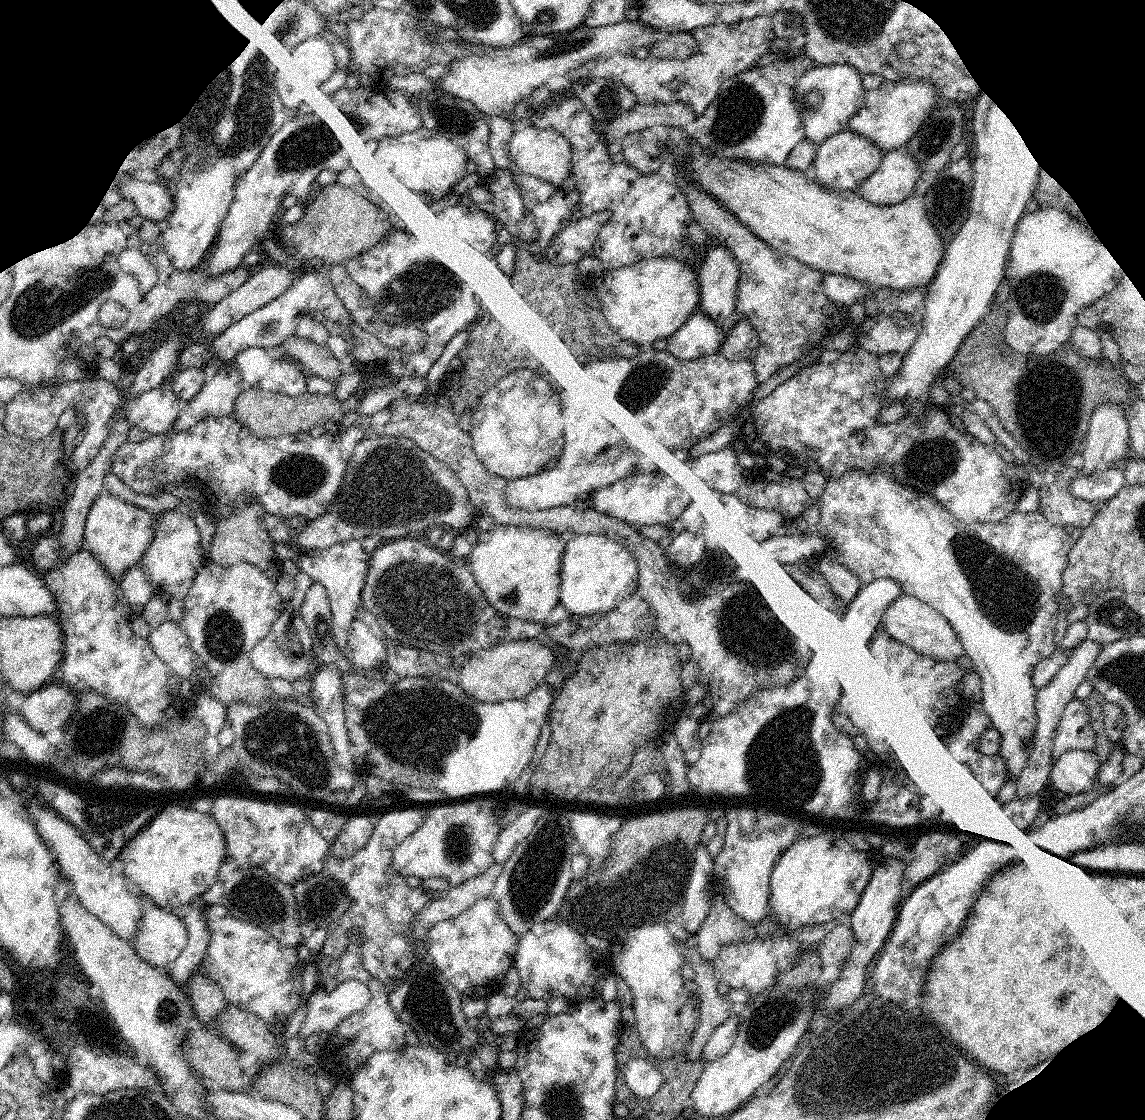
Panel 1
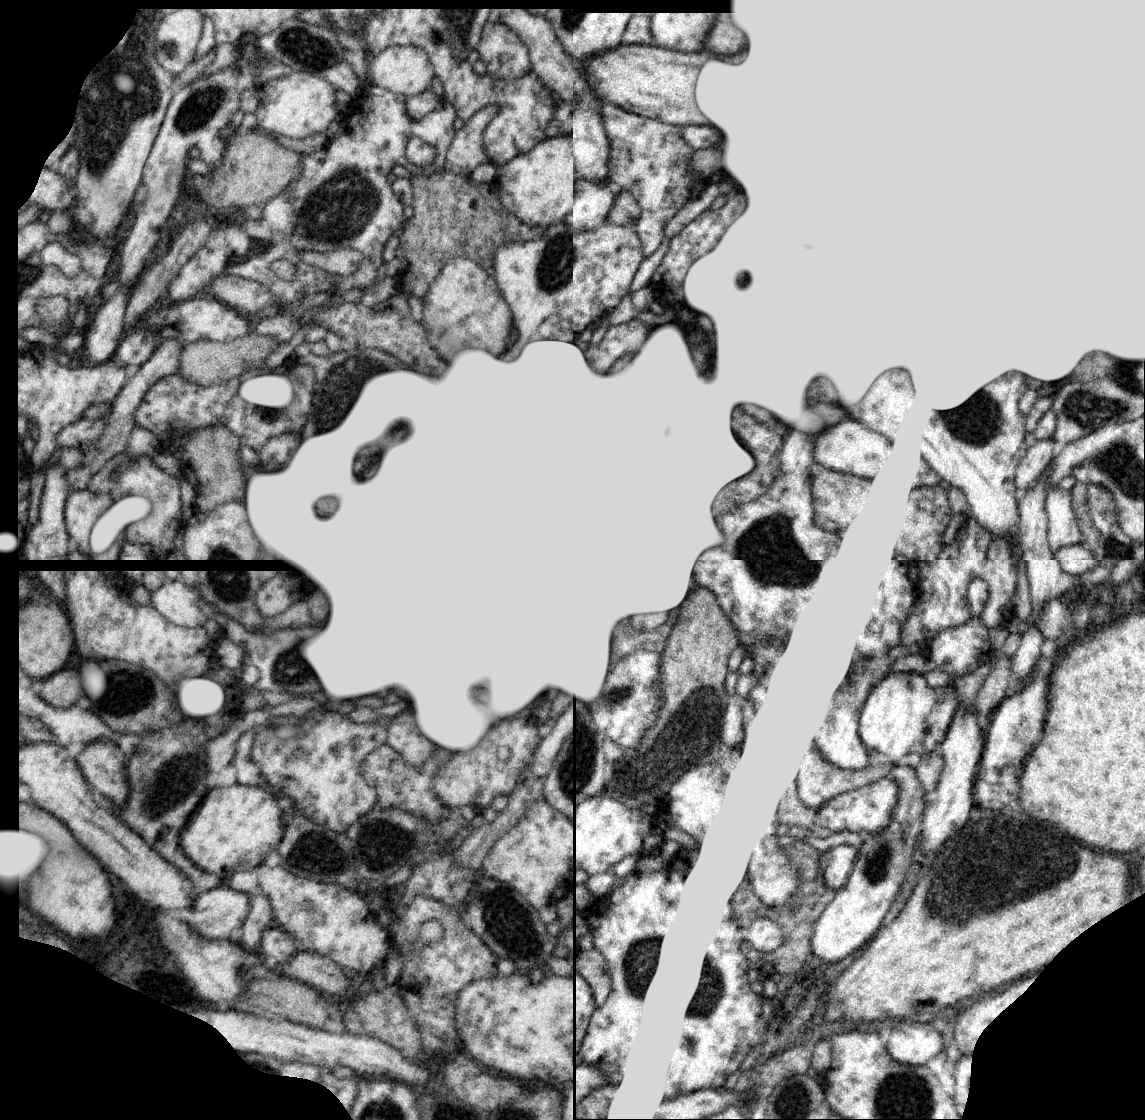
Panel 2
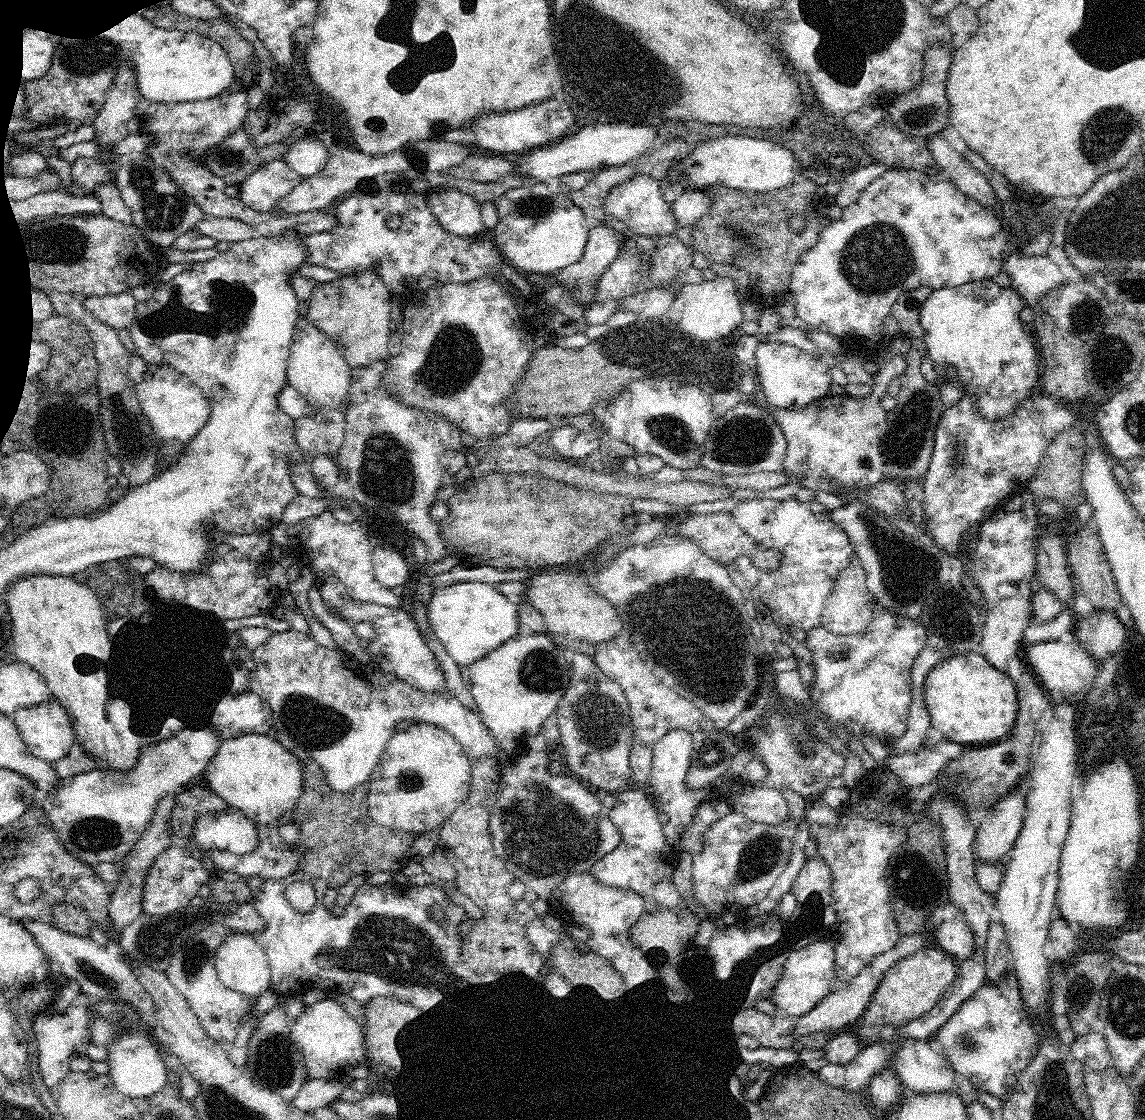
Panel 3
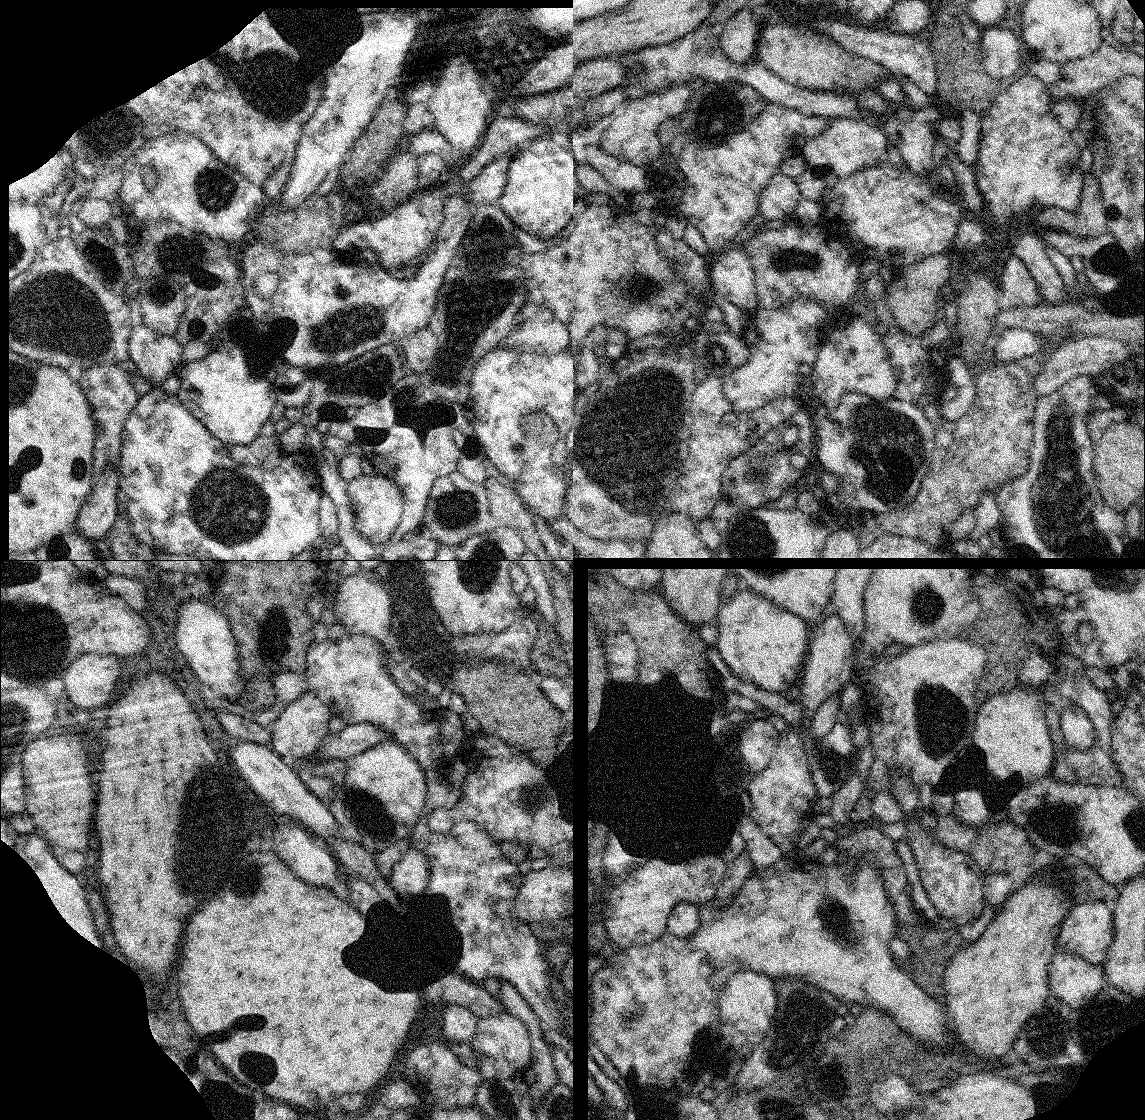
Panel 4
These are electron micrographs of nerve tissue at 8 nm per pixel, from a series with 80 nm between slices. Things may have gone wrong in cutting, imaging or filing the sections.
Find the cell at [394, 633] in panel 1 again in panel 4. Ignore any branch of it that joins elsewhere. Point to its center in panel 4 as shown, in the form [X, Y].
[759, 473]

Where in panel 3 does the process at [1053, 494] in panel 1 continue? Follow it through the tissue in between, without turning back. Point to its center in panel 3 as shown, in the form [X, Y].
[119, 312]

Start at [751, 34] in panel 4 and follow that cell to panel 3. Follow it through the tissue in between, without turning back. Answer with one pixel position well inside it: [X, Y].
[955, 938]

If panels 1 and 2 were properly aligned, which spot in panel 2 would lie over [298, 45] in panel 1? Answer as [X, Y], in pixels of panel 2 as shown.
[164, 24]

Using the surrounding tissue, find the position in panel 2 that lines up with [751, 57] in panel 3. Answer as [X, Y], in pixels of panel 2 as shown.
[930, 982]

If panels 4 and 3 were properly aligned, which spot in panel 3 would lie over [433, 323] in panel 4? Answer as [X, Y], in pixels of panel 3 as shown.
[913, 532]

